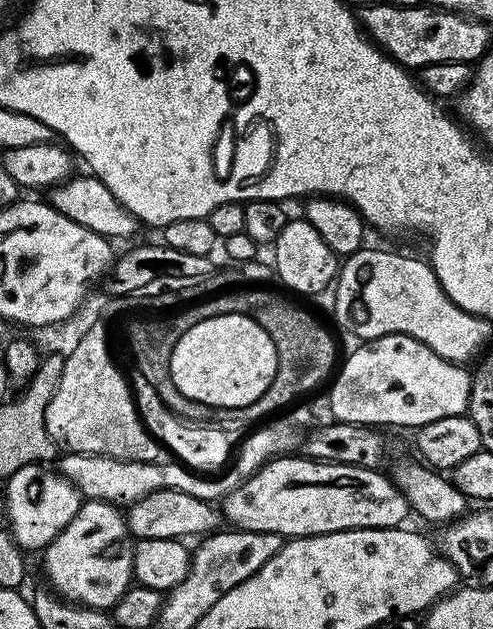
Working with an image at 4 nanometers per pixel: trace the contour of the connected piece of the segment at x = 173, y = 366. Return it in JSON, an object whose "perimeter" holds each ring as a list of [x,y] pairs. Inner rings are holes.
{"perimeter":[[[218,315],[204,317],[194,327],[184,329],[178,343],[171,346],[168,359],[168,374],[174,379],[174,387],[198,403],[212,405],[216,409],[237,409],[254,403],[270,387],[276,374],[278,355],[270,335],[254,319],[242,315]]]}

